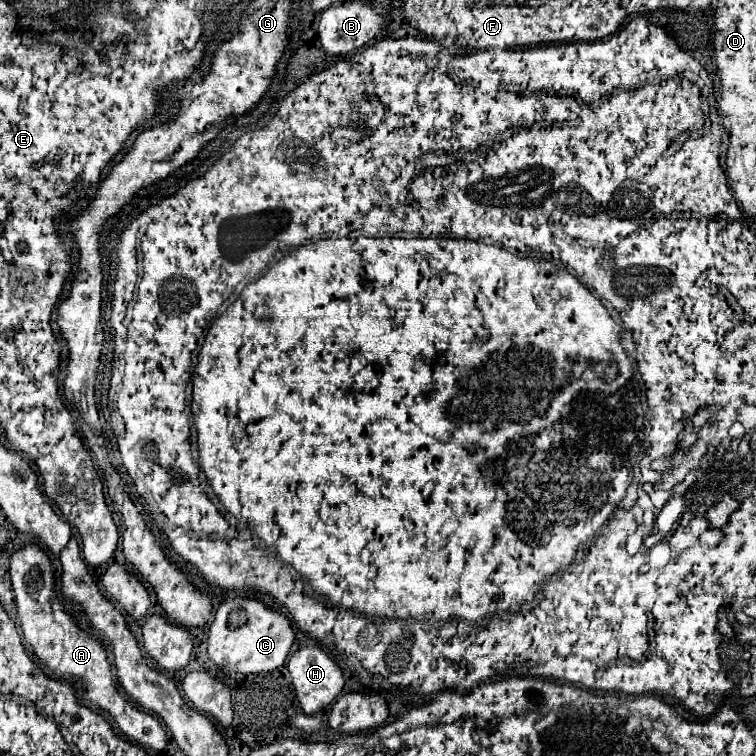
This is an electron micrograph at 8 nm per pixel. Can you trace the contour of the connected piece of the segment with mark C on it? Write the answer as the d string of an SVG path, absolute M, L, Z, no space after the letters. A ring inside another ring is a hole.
M234 597L226 599L208 629L208 655L212 661L236 673L268 673L284 665L290 647L294 643L294 629L292 621L282 613L276 613L272 607L262 603L260 599L252 597ZM216 645L216 655L214 655ZM232 647L232 651L230 651Z

